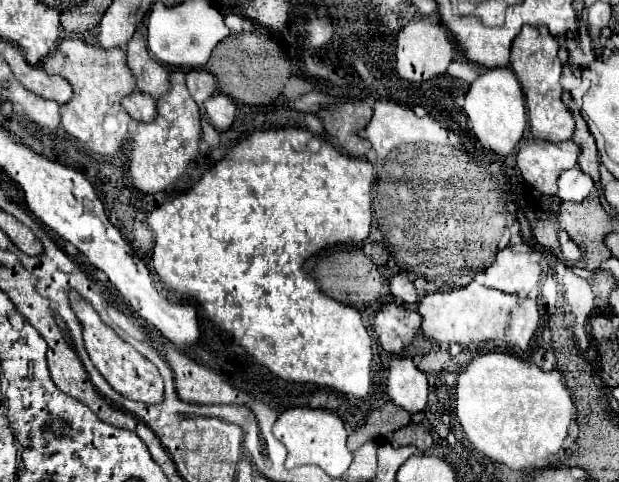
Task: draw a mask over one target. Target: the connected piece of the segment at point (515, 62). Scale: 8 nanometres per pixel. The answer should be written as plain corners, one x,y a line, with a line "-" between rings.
528,28
532,30
532,36
530,38
524,38
522,32
514,38
512,42
512,50
510,50
510,66
524,90
524,98
526,98
526,108
528,108
528,122
530,122
530,132
534,138
542,138
542,140
554,140
554,142
560,142
560,140
568,140
574,132
574,120
572,120
572,112
564,106
562,102
562,84
560,84
560,76
562,76
562,66
558,62
558,42
546,34
544,30
534,30
534,28

